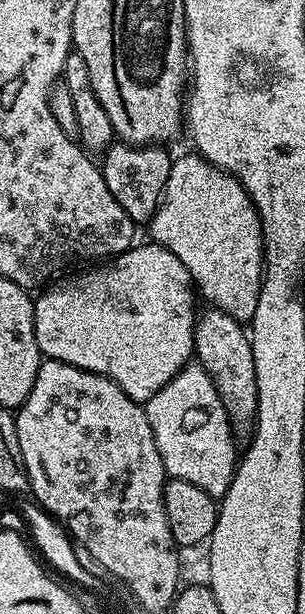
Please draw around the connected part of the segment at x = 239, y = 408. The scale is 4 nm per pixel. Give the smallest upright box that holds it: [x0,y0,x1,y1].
[195,308,256,440]

